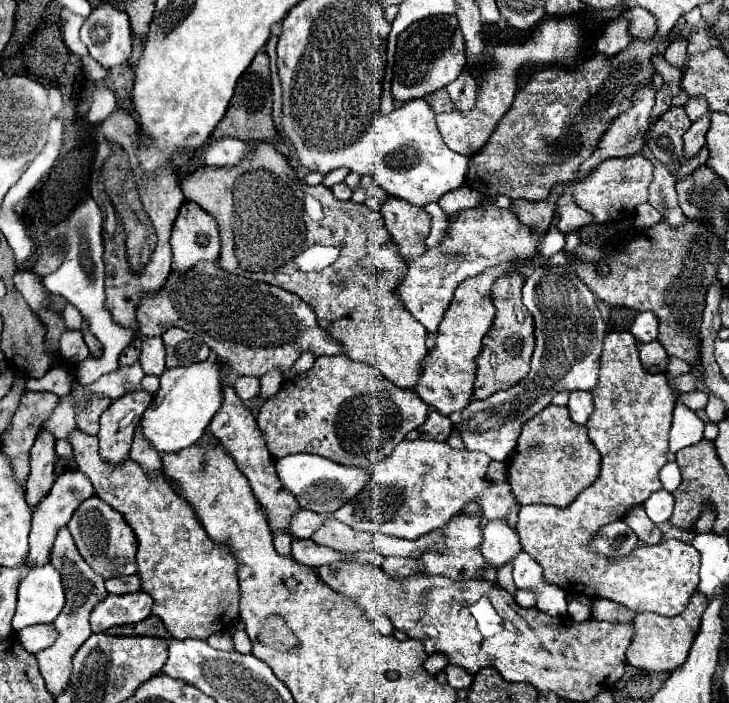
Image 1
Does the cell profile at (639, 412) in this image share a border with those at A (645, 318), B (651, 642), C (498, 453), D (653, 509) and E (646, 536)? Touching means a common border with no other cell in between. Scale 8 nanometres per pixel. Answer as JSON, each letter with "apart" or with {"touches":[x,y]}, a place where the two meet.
{"A":{"touches":[633,336]},"B":{"touches":[666,615]},"C":{"touches":[598,361]},"D":{"touches":[651,494]},"E":{"touches":[631,508]}}

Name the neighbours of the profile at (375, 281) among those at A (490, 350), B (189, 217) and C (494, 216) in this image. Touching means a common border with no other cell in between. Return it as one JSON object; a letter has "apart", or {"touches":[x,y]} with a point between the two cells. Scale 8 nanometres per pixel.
{"A":"apart","B":{"touches":[216,222]},"C":{"touches":[405,306]}}

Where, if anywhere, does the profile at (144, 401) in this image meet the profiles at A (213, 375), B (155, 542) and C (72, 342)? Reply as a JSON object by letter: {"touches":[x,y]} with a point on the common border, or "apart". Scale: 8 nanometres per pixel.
{"A":{"touches":[143,412]},"B":{"touches":[105,459]},"C":"apart"}

